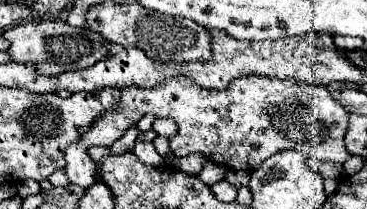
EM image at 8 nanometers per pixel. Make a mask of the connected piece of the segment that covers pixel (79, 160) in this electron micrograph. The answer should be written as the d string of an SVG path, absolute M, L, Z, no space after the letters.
M241 77L229 85L229 89L223 91L211 91L201 89L199 85L191 85L189 79L169 79L153 89L139 89L139 87L125 87L121 93L121 107L113 113L105 113L105 117L97 119L93 123L93 129L87 133L87 137L81 137L77 145L69 145L65 151L65 173L71 183L81 187L91 187L95 179L95 163L89 163L87 149L93 145L109 147L113 141L119 139L119 133L135 125L145 113L153 113L155 117L171 117L175 119L179 131L175 137L171 137L171 151L175 155L189 155L189 153L201 153L209 161L223 165L227 169L237 171L253 171L257 169L267 157L281 149L297 149L305 151L311 159L327 159L345 163L349 159L349 153L345 149L345 133L349 125L349 115L341 105L331 97L327 87L323 85L297 85L295 81L281 81L281 79L267 79L267 77Z

